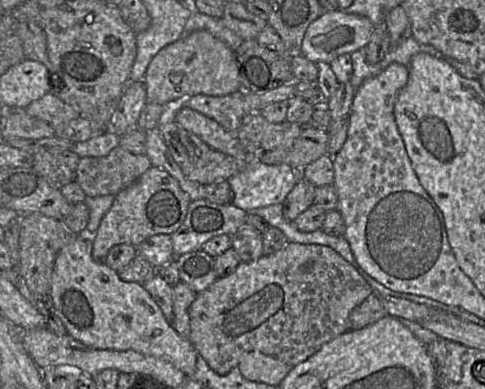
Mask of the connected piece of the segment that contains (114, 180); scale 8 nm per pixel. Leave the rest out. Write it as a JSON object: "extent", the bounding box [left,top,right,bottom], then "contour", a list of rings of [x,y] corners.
{"extent":[75,146,150,197],"contour":[[[117,146],[106,156],[80,158],[75,182],[88,197],[116,195],[150,167],[146,155],[133,154]]]}

